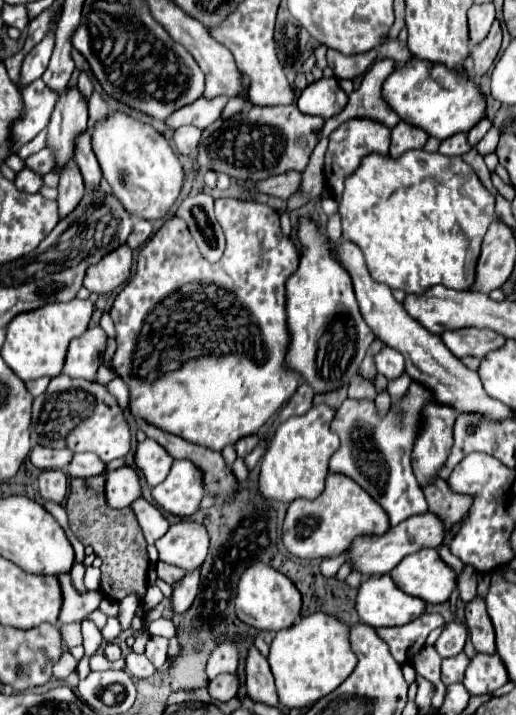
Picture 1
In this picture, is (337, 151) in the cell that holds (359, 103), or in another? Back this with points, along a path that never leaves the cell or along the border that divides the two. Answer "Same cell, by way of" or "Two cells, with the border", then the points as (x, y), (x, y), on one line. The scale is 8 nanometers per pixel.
Two cells, with the border (327, 137), (338, 126), (343, 125), (345, 121), (351, 121), (352, 118), (357, 117), (378, 121), (381, 125), (386, 125), (391, 129)

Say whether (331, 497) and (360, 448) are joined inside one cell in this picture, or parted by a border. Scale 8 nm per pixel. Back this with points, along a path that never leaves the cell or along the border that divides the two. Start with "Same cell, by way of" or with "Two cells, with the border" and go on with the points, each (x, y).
Two cells, with the border (329, 473), (348, 475), (348, 478), (351, 478), (358, 486), (361, 486), (361, 489), (364, 489), (369, 494), (369, 497), (376, 500), (386, 513)

